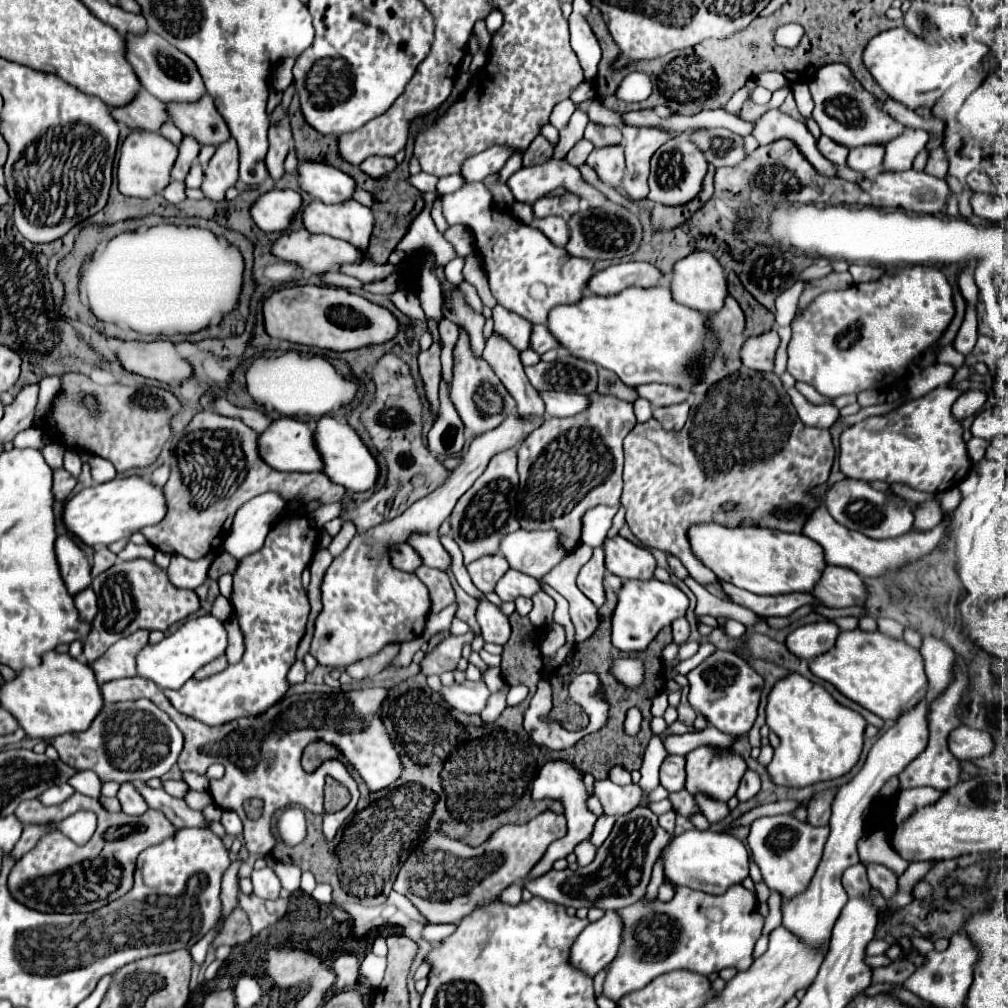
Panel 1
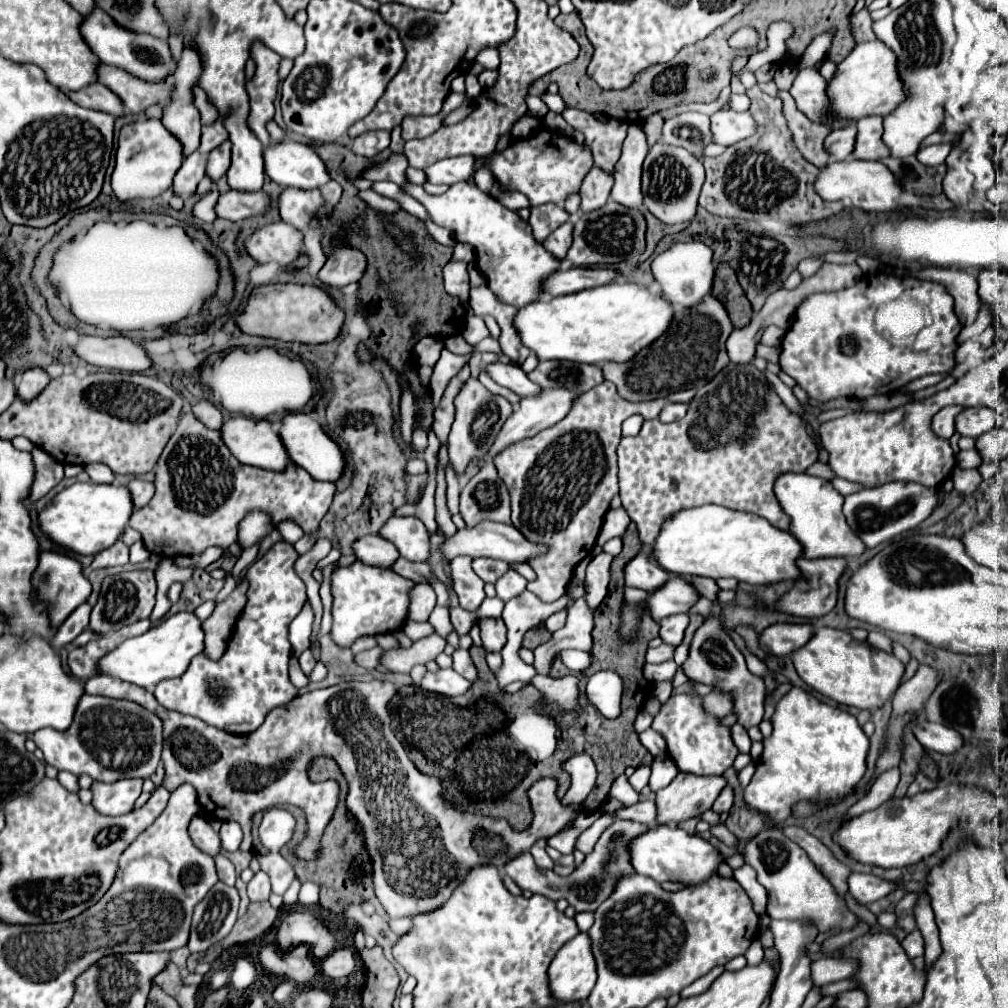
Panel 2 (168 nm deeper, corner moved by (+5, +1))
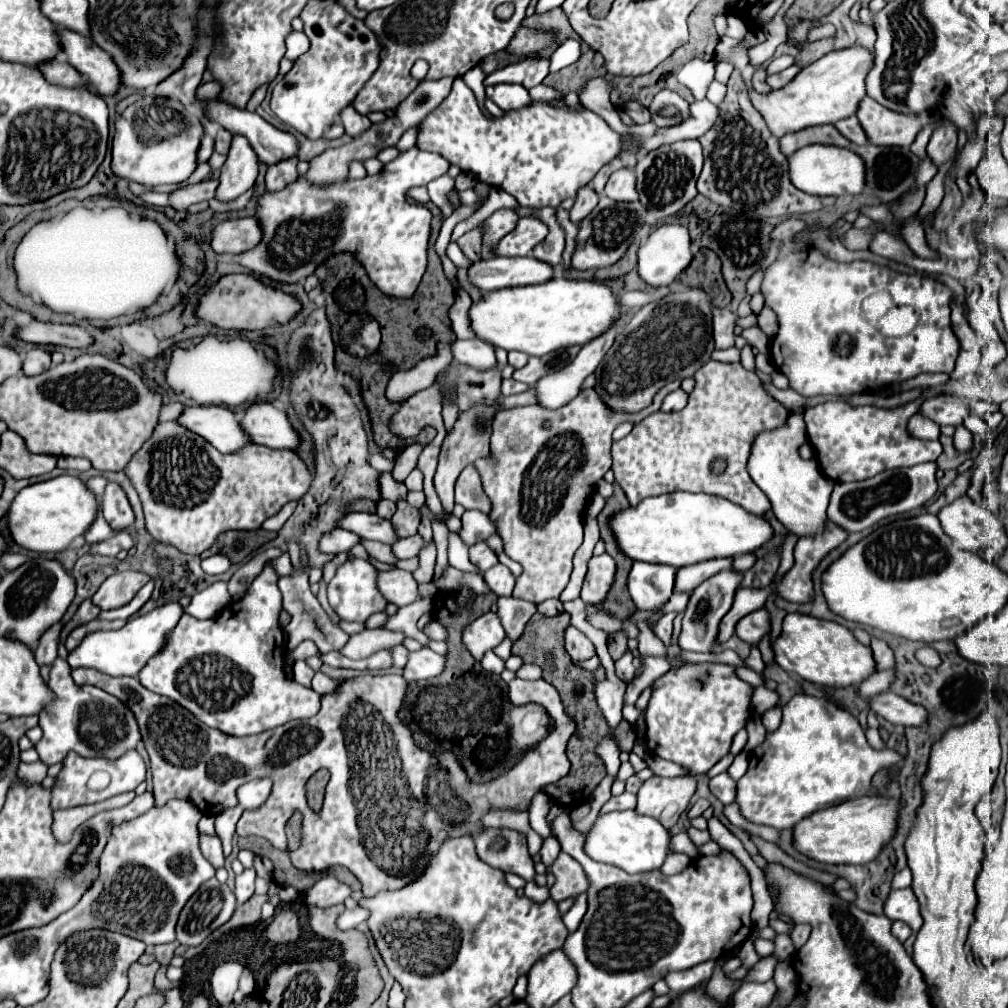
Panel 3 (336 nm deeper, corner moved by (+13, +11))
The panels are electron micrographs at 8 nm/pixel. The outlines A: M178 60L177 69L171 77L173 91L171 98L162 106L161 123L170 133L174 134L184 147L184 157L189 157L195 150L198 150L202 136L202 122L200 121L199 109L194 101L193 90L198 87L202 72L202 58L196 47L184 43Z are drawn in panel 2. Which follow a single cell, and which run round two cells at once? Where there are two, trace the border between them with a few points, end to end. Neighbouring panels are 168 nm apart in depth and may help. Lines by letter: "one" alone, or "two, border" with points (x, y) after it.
A: one

